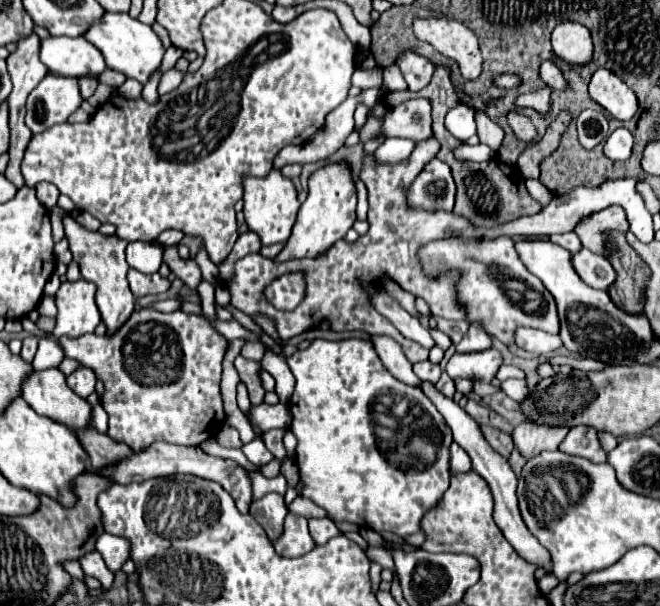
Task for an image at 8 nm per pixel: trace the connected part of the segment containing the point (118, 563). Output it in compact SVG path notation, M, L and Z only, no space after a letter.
M102 534L96 542L96 550L102 554L106 566L116 572L130 558L130 540L114 534Z

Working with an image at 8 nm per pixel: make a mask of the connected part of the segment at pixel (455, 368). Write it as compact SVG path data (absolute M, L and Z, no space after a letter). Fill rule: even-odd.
M490 348L478 354L454 354L446 364L446 372L450 378L490 382L496 376L500 364L502 364L500 352Z

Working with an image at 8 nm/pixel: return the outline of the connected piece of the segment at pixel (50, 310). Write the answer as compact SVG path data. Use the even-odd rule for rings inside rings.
M44 296L36 308L42 316L56 316L56 306L54 306L54 298L52 296Z

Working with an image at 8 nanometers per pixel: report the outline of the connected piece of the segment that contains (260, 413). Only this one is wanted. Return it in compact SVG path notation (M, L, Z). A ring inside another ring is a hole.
M262 402L262 404L250 406L248 420L262 432L268 432L272 428L288 428L290 426L290 410L286 404L270 406L270 404Z

